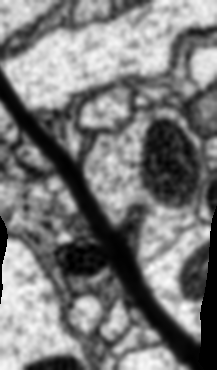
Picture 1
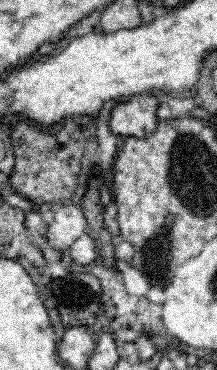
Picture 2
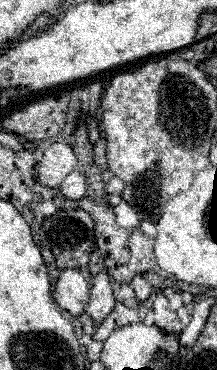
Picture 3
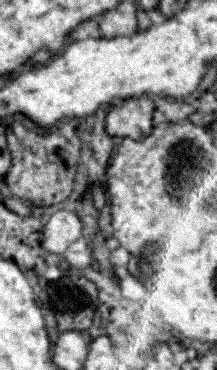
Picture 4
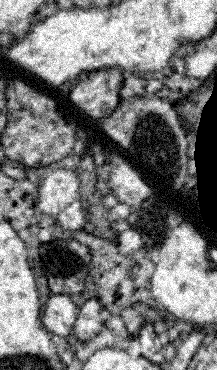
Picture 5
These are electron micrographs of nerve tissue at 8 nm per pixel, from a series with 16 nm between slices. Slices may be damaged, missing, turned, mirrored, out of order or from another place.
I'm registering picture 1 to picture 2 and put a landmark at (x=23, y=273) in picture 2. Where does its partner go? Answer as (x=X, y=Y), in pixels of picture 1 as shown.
(x=24, y=246)

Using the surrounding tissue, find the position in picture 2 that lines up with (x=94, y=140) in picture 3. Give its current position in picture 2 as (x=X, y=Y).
(x=104, y=202)

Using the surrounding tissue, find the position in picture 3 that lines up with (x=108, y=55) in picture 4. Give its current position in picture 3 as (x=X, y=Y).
(x=107, y=20)

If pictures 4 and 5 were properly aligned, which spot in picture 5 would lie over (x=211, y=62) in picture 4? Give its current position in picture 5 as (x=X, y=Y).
(x=180, y=39)

